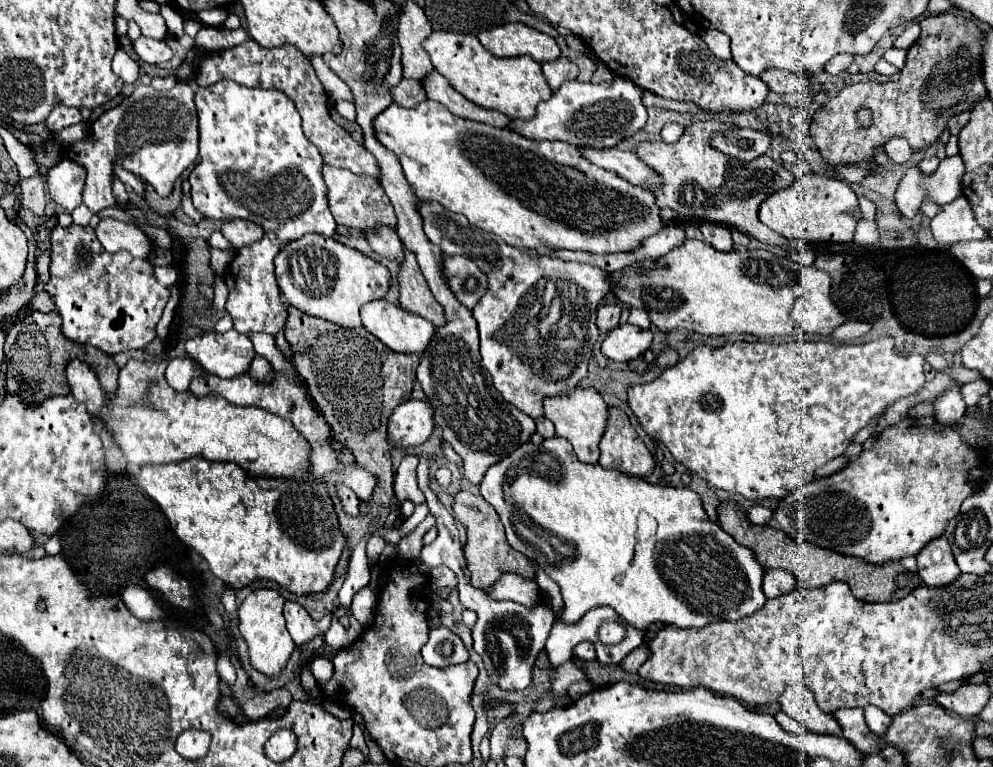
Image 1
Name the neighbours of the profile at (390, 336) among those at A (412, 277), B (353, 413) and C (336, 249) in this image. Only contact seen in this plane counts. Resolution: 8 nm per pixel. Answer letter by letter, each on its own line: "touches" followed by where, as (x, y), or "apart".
A: touches (416, 314)
B: touches (386, 345)
C: touches (364, 304)

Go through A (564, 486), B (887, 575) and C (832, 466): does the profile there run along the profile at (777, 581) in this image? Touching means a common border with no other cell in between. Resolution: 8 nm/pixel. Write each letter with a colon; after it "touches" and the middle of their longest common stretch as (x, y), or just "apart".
A: touches (761, 586)
B: touches (786, 571)
C: apart

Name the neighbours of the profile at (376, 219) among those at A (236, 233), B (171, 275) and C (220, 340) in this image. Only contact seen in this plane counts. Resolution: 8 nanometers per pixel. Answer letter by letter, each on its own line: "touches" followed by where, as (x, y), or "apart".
A: apart
B: apart
C: apart

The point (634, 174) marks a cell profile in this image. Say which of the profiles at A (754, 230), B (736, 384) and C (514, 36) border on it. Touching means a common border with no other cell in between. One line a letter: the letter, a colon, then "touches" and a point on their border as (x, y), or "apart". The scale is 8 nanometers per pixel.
A: touches (652, 169)
B: apart
C: apart

